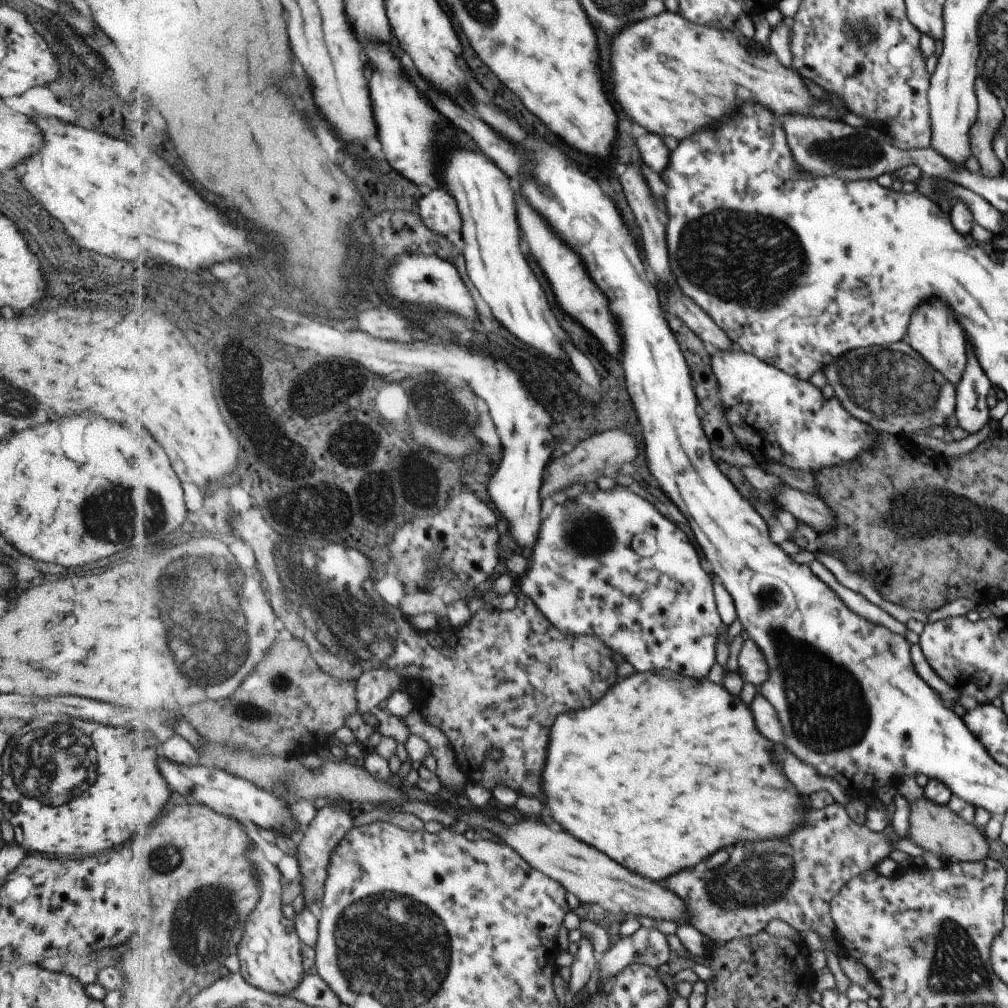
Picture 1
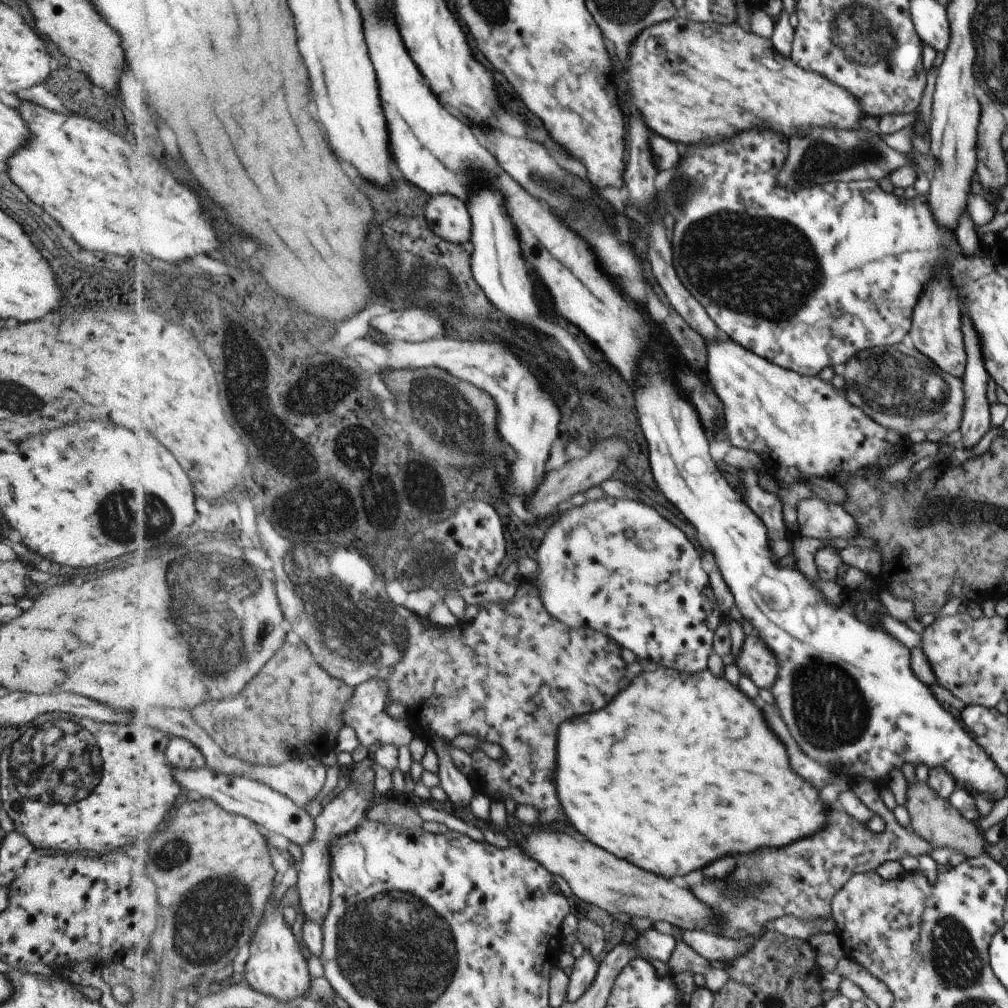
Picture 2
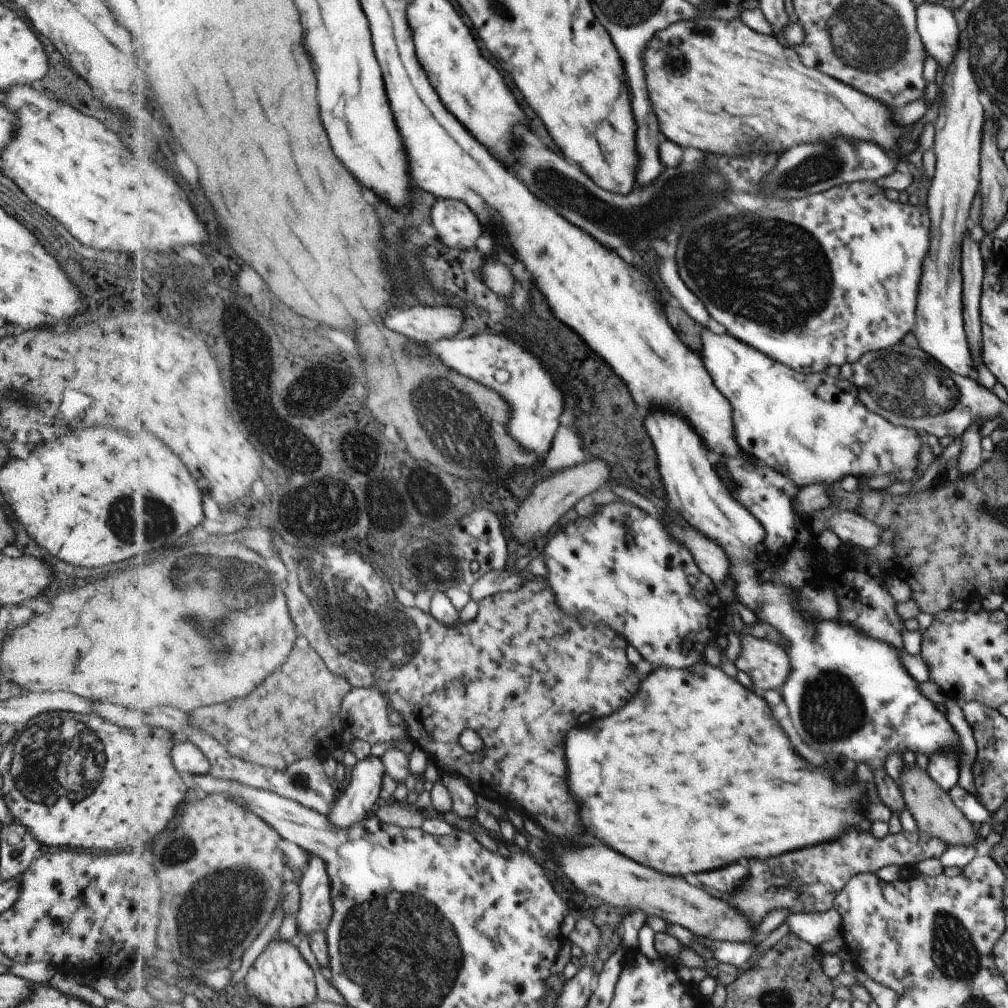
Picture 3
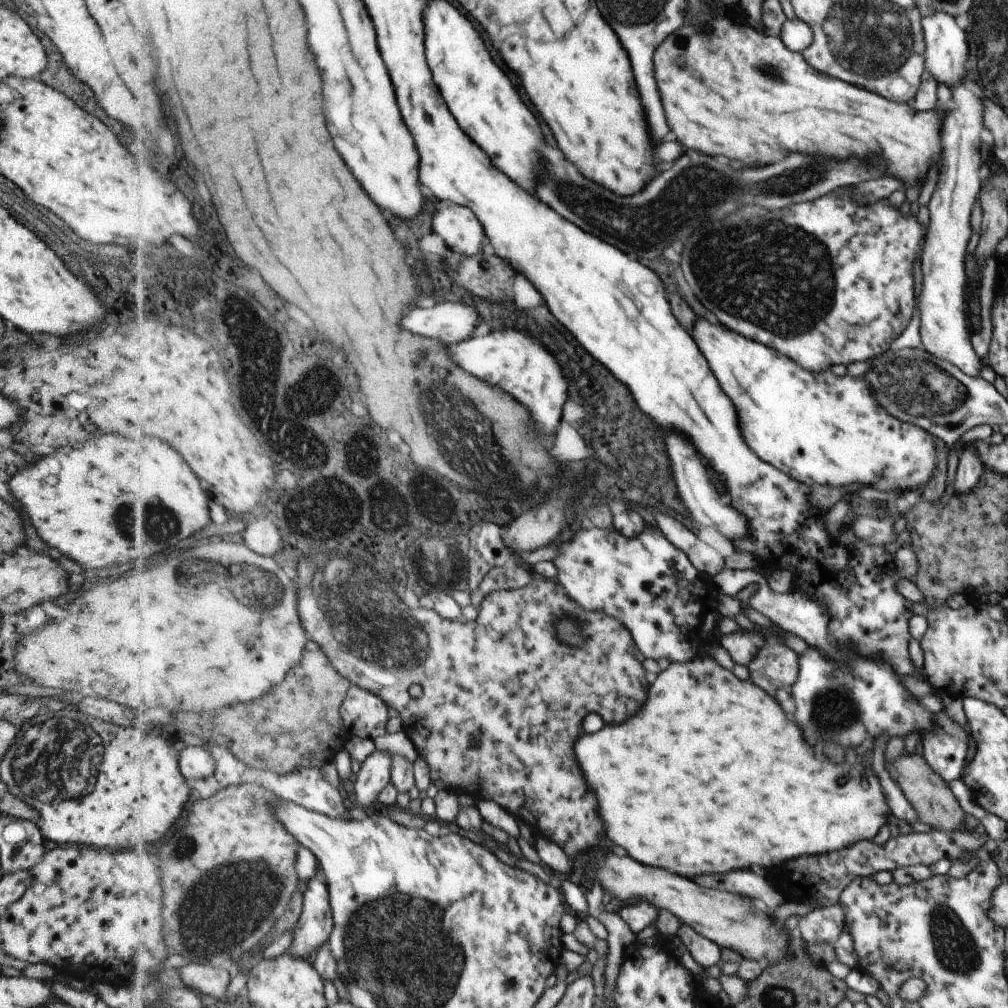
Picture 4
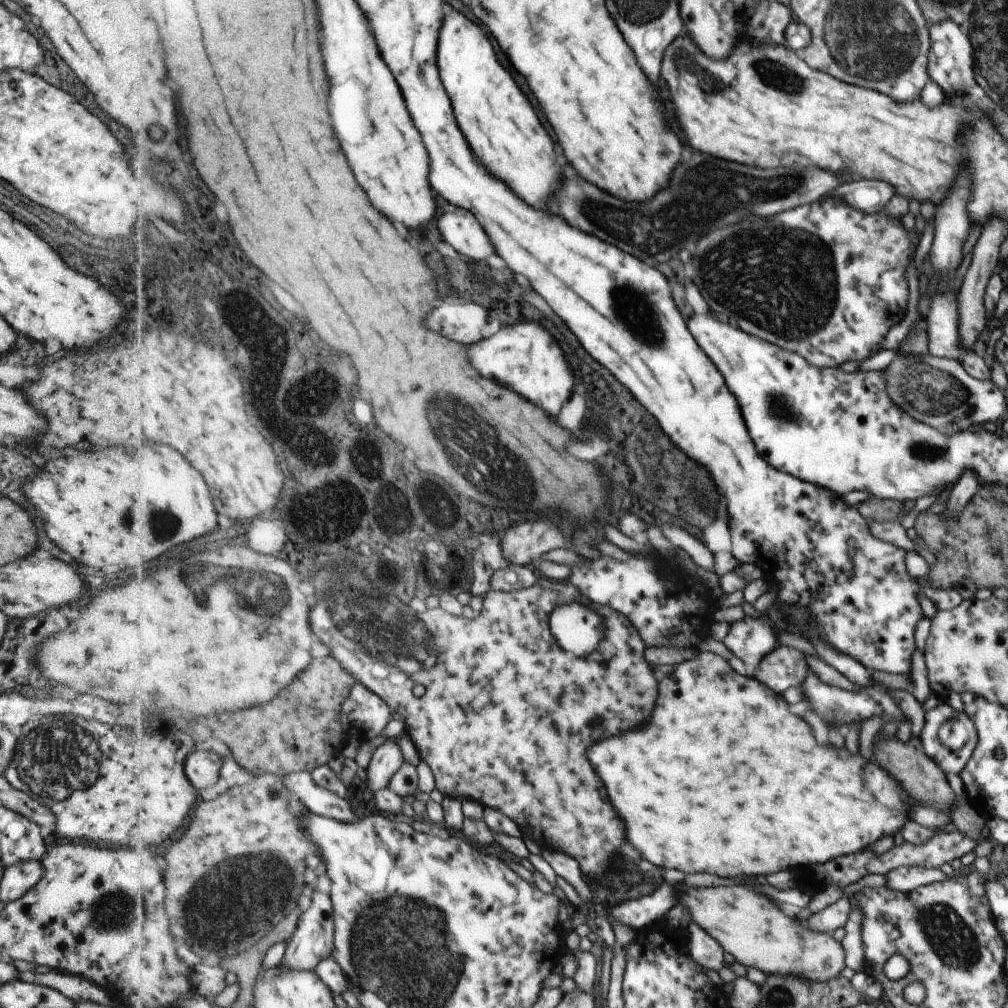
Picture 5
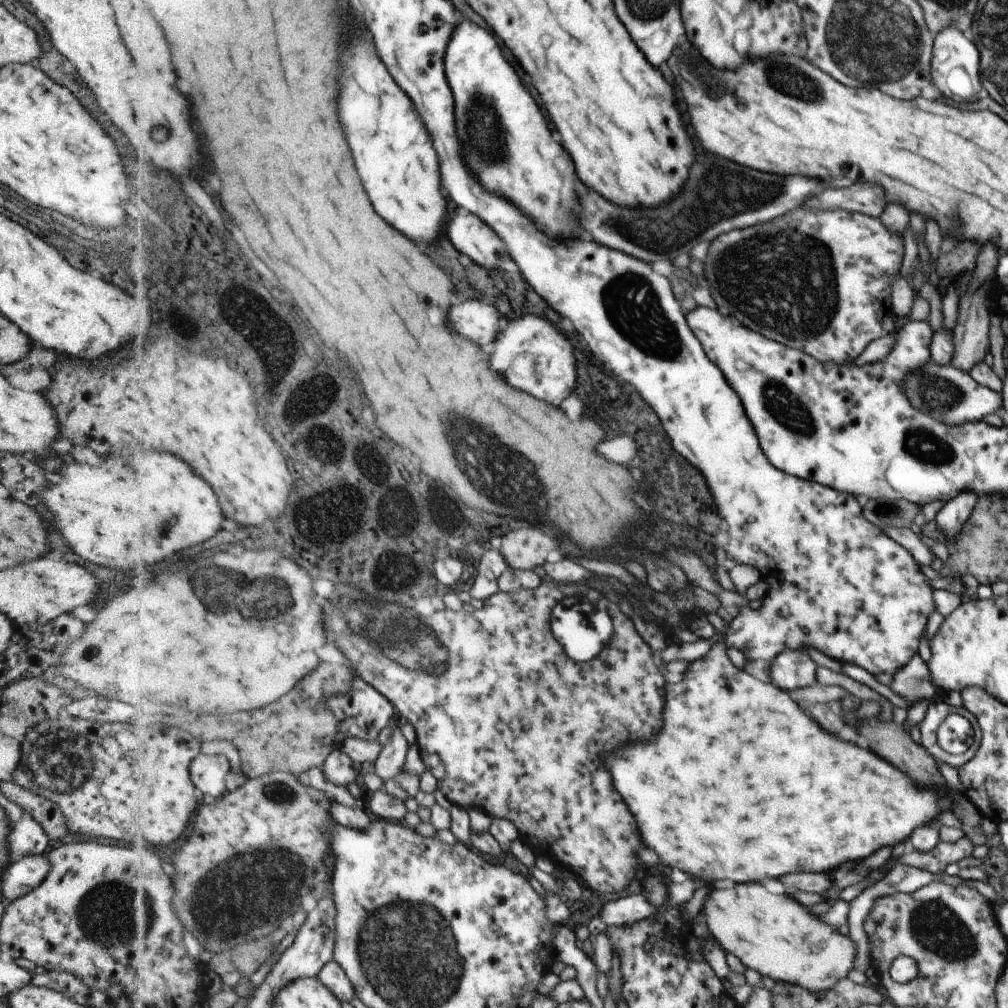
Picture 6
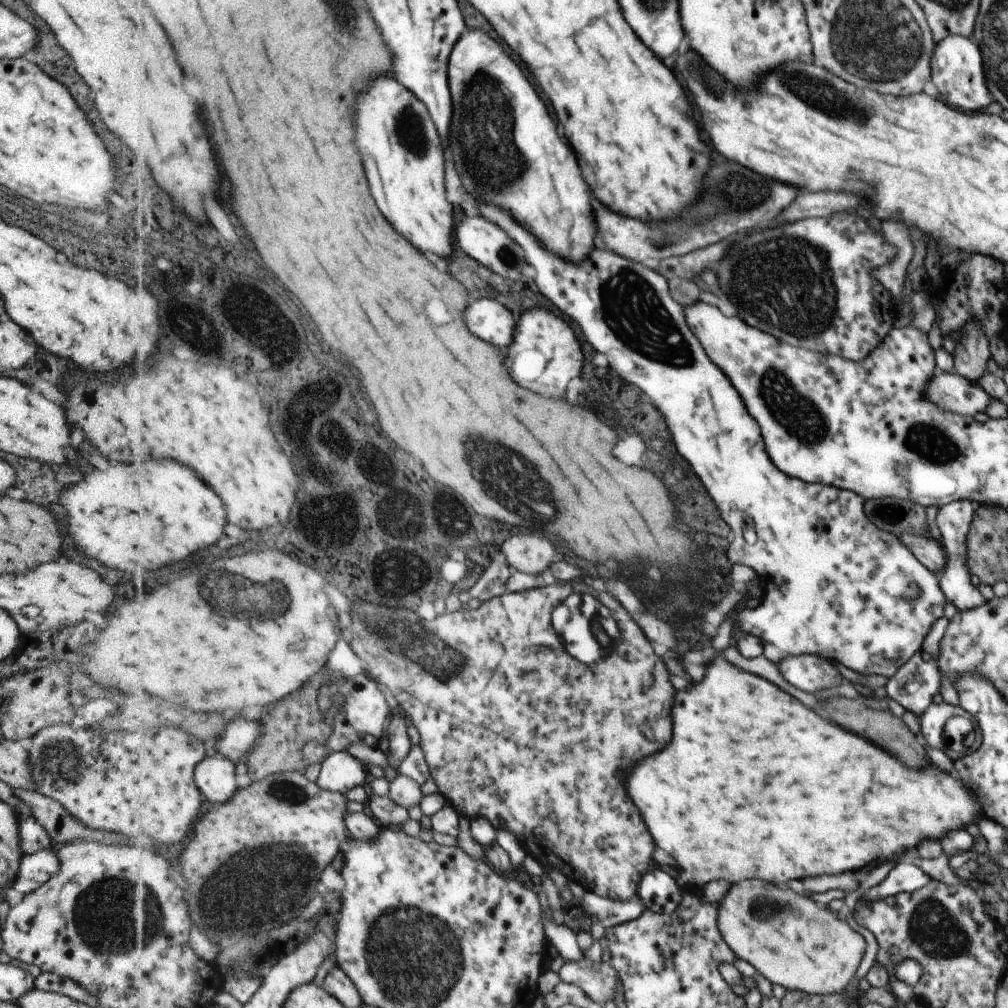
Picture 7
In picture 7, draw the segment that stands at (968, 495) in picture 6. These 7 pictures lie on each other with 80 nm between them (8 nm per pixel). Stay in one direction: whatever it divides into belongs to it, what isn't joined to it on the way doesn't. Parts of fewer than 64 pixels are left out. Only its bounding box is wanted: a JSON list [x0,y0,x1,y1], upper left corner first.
[935,500,987,611]

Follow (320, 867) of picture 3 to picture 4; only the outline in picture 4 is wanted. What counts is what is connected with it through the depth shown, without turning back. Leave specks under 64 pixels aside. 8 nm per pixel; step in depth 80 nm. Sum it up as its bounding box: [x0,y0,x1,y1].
[288,866,334,961]

